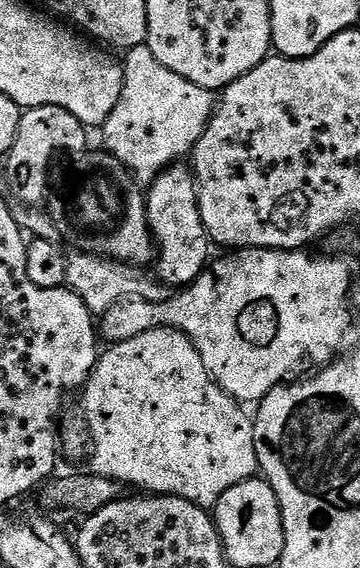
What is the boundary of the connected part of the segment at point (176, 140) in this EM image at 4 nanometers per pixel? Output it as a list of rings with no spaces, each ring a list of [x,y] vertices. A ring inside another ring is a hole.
[[[149,45],[125,51],[122,62],[122,91],[116,108],[100,127],[105,149],[134,175],[139,183],[149,184],[167,166],[173,166],[191,153],[204,136],[210,117],[214,115],[216,94],[205,90],[184,76],[176,76],[156,56]]]

